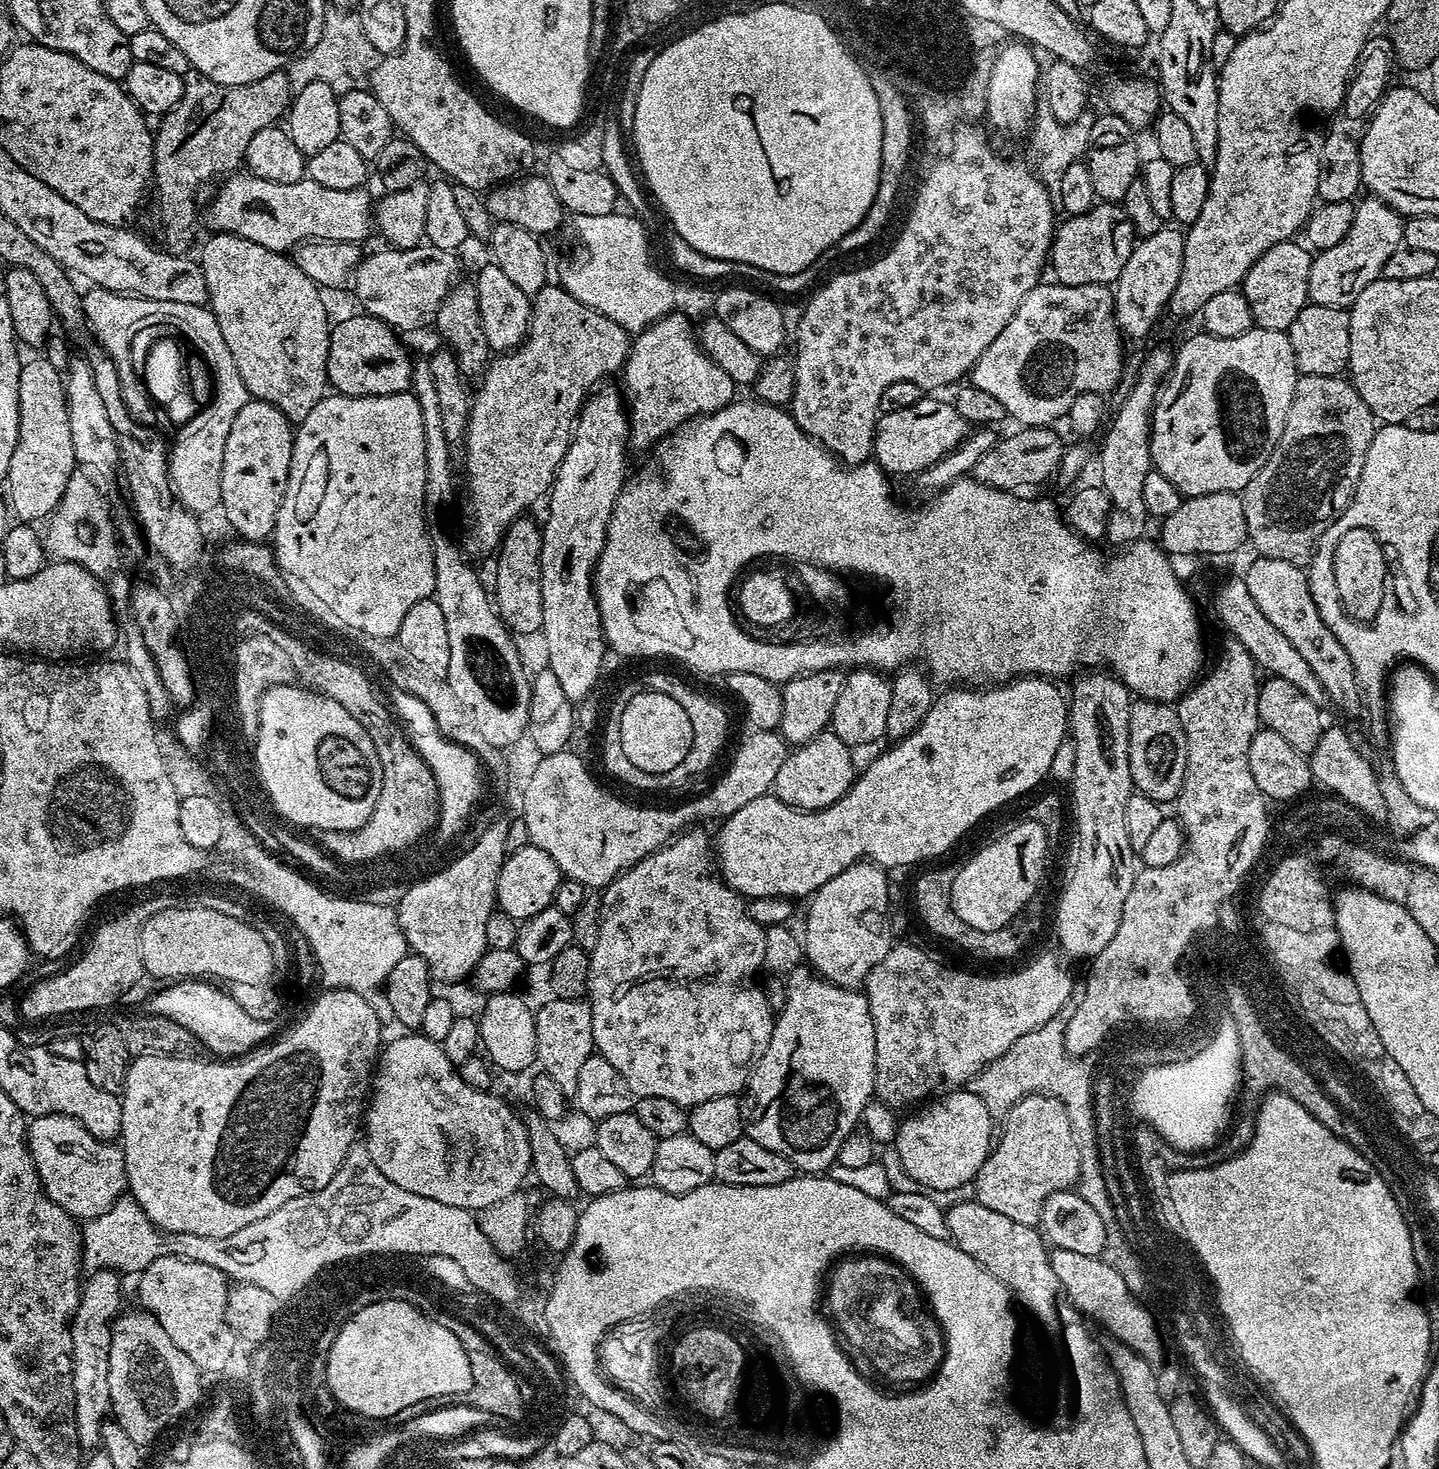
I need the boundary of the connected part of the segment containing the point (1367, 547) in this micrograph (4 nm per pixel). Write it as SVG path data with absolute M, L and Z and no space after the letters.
M1364 527L1344 531L1335 547L1334 580L1343 610L1352 620L1372 623L1386 603L1384 584L1388 582L1387 553L1376 533Z

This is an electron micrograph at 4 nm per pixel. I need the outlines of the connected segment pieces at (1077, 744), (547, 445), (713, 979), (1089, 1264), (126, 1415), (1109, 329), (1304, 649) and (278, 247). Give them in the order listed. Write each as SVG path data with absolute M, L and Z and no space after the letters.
M1104 670L1099 671L1088 672L1085 676L1077 675L1071 681L1068 727L1074 746L1074 774L1070 781L1073 836L1072 845L1068 848L1068 865L1064 868L1064 885L1056 900L1056 940L1060 943L1059 951L1065 957L1073 956L1076 960L1085 961L1106 950L1109 937L1115 932L1120 909L1126 906L1126 894L1130 894L1130 886L1134 886L1138 871L1137 849L1132 848L1130 838L1126 838L1124 809L1124 804L1134 791L1128 753L1128 723L1134 700L1128 687L1117 676Z
M549 282L544 285L542 291L535 293L531 297L532 317L528 323L528 335L518 347L497 355L489 363L479 377L480 389L475 389L471 397L472 405L468 411L468 428L464 432L464 443L462 453L464 452L464 480L468 483L468 497L464 500L464 536L462 532L462 551L465 557L488 556L499 549L501 540L504 539L504 532L515 522L529 511L535 500L543 501L552 490L552 483L556 480L556 471L558 466L562 466L562 458L566 458L566 450L572 441L572 429L576 426L576 417L580 415L581 408L584 407L584 401L588 399L590 393L601 383L603 376L608 376L611 372L619 373L623 369L624 362L628 358L628 349L630 347L630 334L618 322L610 322L606 314L598 314L598 310L590 310L582 302L565 290L563 286L556 282Z
M685 830L679 836L668 841L663 848L654 854L642 858L633 868L621 872L607 888L603 889L600 899L600 929L597 945L588 957L588 991L586 1000L592 1007L593 1042L595 1051L630 1085L633 1097L653 1096L654 1098L670 1098L670 1102L678 1102L684 1108L693 1108L698 1102L706 1102L709 1098L736 1096L745 1091L748 1077L752 1075L752 1067L766 1054L766 1046L770 1046L774 1010L768 1004L768 994L762 983L762 969L766 954L766 938L764 927L754 918L748 916L745 897L735 892L718 874L714 863L714 840L711 835L700 832L704 830Z
M1055 1247L1051 1249L1050 1255L1054 1274L1058 1278L1063 1295L1068 1295L1069 1302L1082 1315L1089 1316L1096 1324L1101 1324L1111 1339L1122 1342L1144 1360L1156 1362L1166 1349L1156 1338L1161 1329L1155 1318L1136 1301L1139 1300L1137 1293L1127 1288L1122 1276L1110 1266L1106 1266L1099 1256L1087 1256Z
M121 1311L112 1323L110 1338L111 1415L135 1444L147 1446L159 1432L164 1432L176 1419L187 1417L197 1397L197 1373L200 1370L162 1330L150 1313Z
M1041 282L1036 285L1022 306L1014 310L1014 318L1006 322L1006 328L978 358L970 373L970 383L978 390L987 390L993 398L1002 402L1005 413L1017 420L1017 425L1026 428L1043 428L1055 425L1055 420L1067 417L1072 399L1083 392L1108 391L1122 380L1126 363L1122 333L1116 326L1113 289L1107 284L1066 286L1055 282Z
M1257 555L1256 561L1242 572L1242 579L1246 582L1246 590L1250 590L1250 598L1258 602L1258 610L1266 614L1282 634L1290 641L1294 650L1306 658L1310 670L1322 682L1322 690L1328 696L1328 704L1336 707L1344 716L1359 717L1361 703L1358 702L1358 687L1354 678L1354 666L1350 662L1350 654L1342 642L1322 622L1322 614L1318 614L1318 606L1310 594L1308 573L1299 564L1282 562L1282 558L1266 558Z
M247 170L229 175L220 186L216 192L216 201L212 204L212 213L208 216L211 231L232 232L250 242L258 242L258 246L266 246L266 250L287 253L298 244L317 240L364 242L368 231L374 228L374 200L367 196L364 188L329 190L327 186L318 186L318 182L307 178L298 182L270 182Z

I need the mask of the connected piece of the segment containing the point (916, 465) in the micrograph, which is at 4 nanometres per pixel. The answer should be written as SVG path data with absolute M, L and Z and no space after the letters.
M921 398L914 406L906 406L906 410L894 410L883 413L876 421L876 433L872 435L872 456L875 463L884 469L889 477L908 476L925 472L934 462L941 460L947 452L953 452L968 437L970 426L956 407L945 400L928 400Z

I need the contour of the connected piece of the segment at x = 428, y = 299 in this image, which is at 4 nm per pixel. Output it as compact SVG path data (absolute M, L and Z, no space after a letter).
M421 242L415 248L385 247L385 252L365 255L350 277L356 296L367 315L395 328L397 333L416 332L433 323L446 294L457 283L460 264L456 252Z

